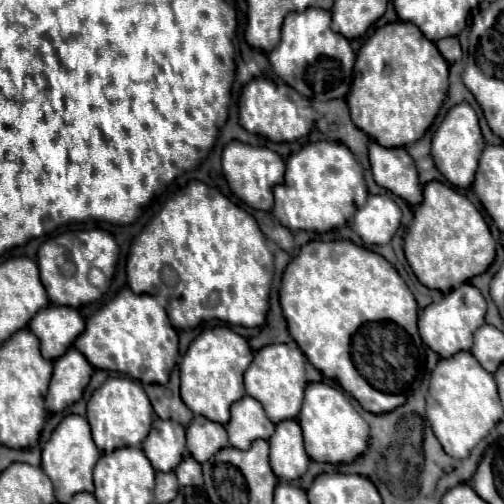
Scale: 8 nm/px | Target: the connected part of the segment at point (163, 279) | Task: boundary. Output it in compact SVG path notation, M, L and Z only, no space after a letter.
M191 181L179 195L163 205L163 209L143 229L127 257L127 281L131 291L167 297L167 313L175 329L197 327L199 323L213 319L243 327L263 325L269 309L271 279L273 255L265 245L263 257L263 233L257 221L221 195L219 189L207 187L201 181Z

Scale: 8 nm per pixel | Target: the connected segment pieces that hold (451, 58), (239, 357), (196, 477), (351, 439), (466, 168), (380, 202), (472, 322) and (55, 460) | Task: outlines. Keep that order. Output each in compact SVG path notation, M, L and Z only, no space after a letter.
M457 37L441 39L441 41L437 41L435 45L437 45L437 49L441 51L441 55L443 55L449 63L461 61L461 47L459 47L459 39L457 39Z
M229 327L205 329L187 349L179 363L181 399L195 413L215 423L229 421L229 407L245 395L243 373L253 359L247 339L233 333Z
M187 455L183 459L183 463L175 469L175 475L177 475L181 485L193 485L193 487L201 487L203 485L201 465L195 459L191 459L191 455Z
M309 383L305 389L305 401L297 417L305 437L305 451L313 461L319 463L351 463L355 461L369 443L369 425L347 401L345 393L329 383Z
M459 103L455 105L445 119L441 121L441 125L437 127L437 131L433 133L433 147L431 147L431 157L435 161L435 167L443 173L443 177L455 185L455 187L469 187L475 179L475 171L477 171L477 163L479 163L479 155L485 147L485 139L481 135L479 129L479 121L477 121L477 113L469 103Z
M369 195L353 219L353 231L365 245L387 245L401 225L401 209L387 195Z
M463 283L461 287L443 295L439 303L431 303L423 309L423 313L419 315L419 335L439 357L453 357L459 351L471 349L473 333L485 323L485 311L487 303L481 291L469 283Z
M67 415L57 429L53 431L51 439L43 447L43 471L51 479L55 487L55 497L59 503L69 503L71 497L79 491L93 493L93 467L99 459L99 449L95 447L89 431L89 423L81 415Z

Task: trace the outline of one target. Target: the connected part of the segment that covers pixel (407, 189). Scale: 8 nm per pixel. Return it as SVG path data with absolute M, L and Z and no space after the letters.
M371 141L369 145L371 171L379 187L389 189L409 205L419 205L423 199L423 187L415 169L413 157L403 149L387 149Z

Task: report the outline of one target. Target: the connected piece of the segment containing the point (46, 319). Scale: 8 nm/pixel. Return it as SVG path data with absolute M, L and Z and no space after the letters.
M49 305L35 319L31 319L29 329L41 341L41 355L49 361L59 359L73 341L83 333L85 321L73 307Z

